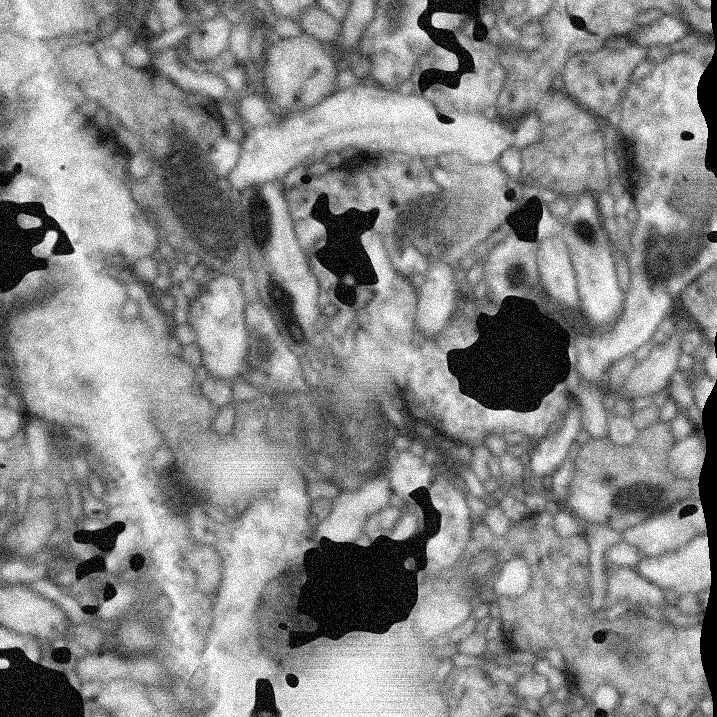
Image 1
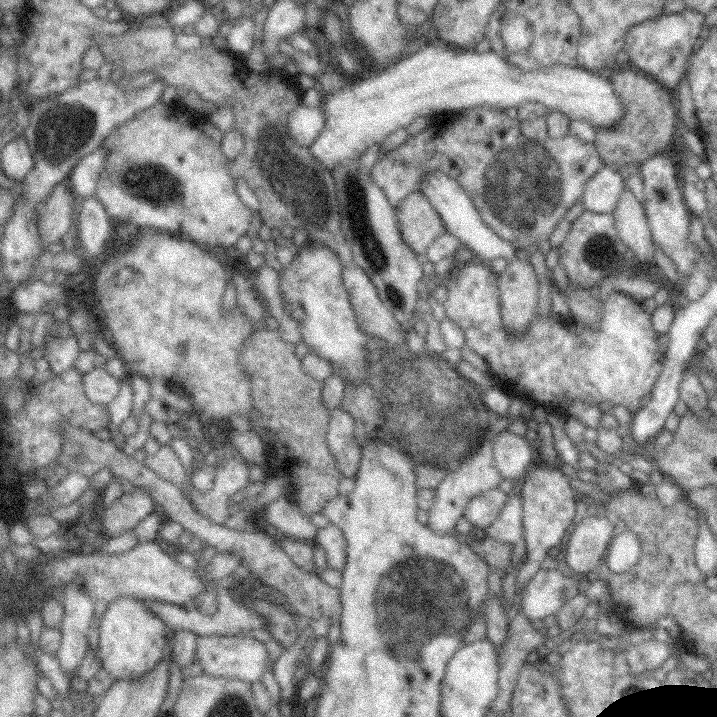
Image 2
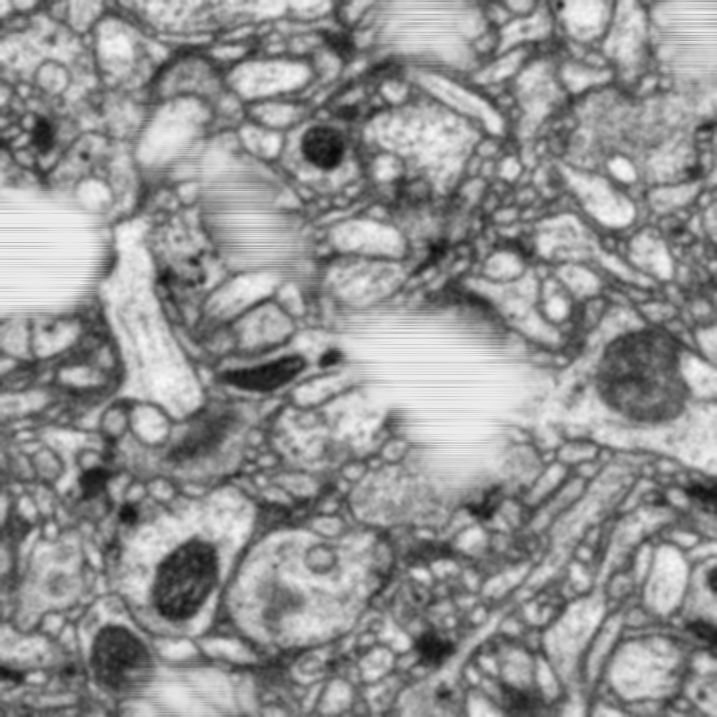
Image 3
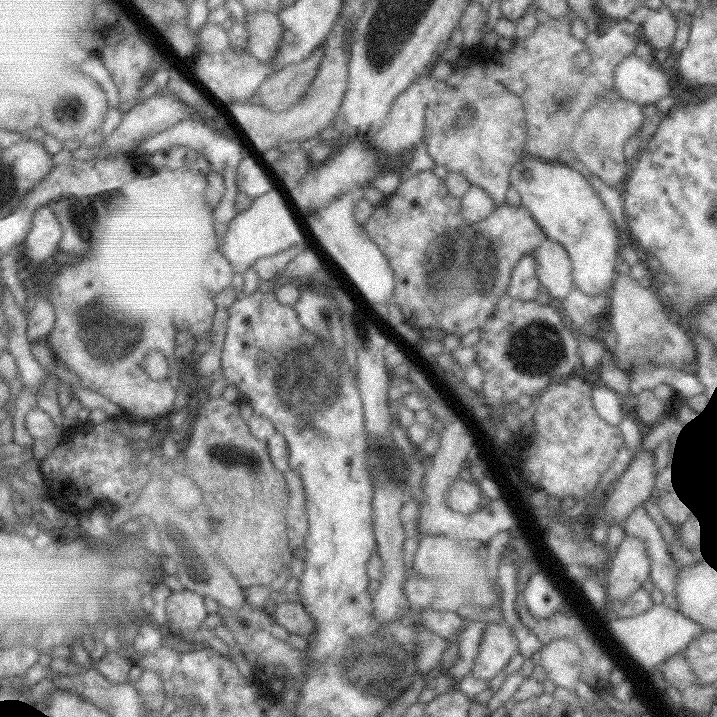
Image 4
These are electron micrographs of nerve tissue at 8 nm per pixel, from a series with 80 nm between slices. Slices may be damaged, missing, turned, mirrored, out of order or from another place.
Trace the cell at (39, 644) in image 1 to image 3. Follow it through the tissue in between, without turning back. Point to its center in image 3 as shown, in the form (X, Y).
(647, 666)

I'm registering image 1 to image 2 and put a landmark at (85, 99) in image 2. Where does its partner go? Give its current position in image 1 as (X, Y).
(10, 132)

